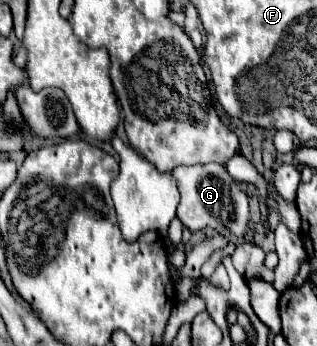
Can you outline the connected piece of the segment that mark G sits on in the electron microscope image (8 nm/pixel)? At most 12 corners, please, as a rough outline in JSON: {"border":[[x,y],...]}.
{"border":[[225,166],[173,172],[177,218],[245,236],[249,204]]}

